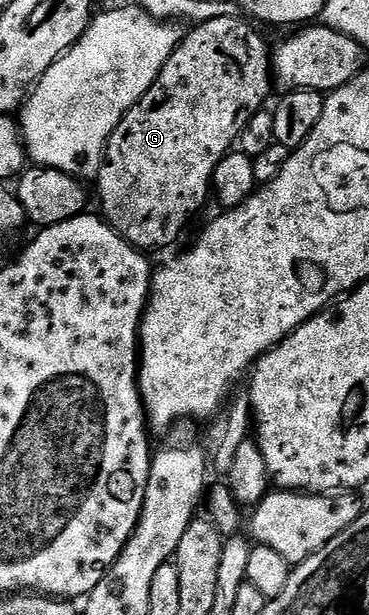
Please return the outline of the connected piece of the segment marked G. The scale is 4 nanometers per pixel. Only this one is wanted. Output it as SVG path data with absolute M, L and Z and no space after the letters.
M244 17L219 18L196 23L191 29L193 31L190 34L186 33L181 41L177 43L175 52L171 52L167 64L163 64L163 72L159 72L155 84L151 84L149 91L125 113L123 120L110 136L108 144L105 145L105 156L101 160L101 171L95 181L97 194L101 197L102 211L100 210L100 213L118 234L123 235L138 250L142 252L161 250L164 246L171 245L184 232L189 217L205 201L210 201L213 173L219 164L219 160L223 160L223 156L234 149L243 124L247 124L247 120L251 120L251 116L255 116L255 112L262 110L268 103L265 101L269 98L269 82L271 86L271 46L270 43L265 43L264 36L256 28L258 29L252 21L246 20Z

